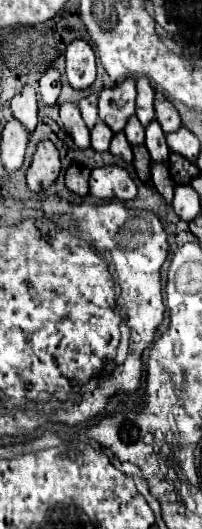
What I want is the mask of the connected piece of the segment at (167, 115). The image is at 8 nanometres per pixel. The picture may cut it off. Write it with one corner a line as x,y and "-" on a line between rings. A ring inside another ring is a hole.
160,91
156,93
154,109
156,109
156,119
160,121
164,133
172,133
172,131
182,127
182,121
180,121
180,115
178,115
176,107

